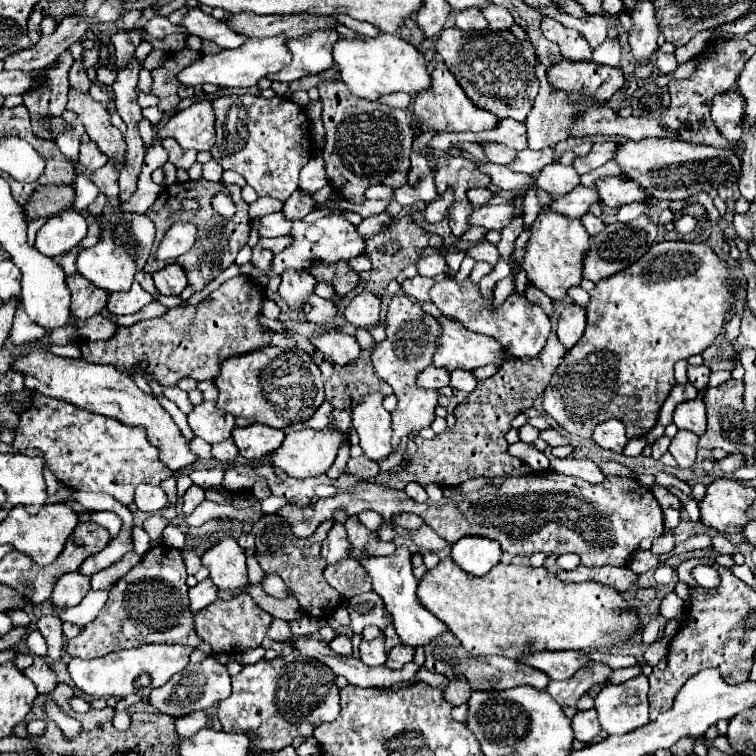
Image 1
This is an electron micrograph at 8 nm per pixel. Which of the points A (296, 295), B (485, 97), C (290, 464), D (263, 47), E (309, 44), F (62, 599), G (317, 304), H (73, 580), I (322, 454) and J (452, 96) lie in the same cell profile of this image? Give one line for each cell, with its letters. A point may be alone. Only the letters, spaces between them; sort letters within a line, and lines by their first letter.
A
B
C I
D
E
F H
G
J

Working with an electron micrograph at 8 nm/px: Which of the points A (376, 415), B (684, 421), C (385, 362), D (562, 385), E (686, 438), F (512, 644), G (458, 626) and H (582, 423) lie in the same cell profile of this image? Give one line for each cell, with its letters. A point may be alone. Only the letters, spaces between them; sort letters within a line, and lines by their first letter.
A
B
C
D H
E
F G

